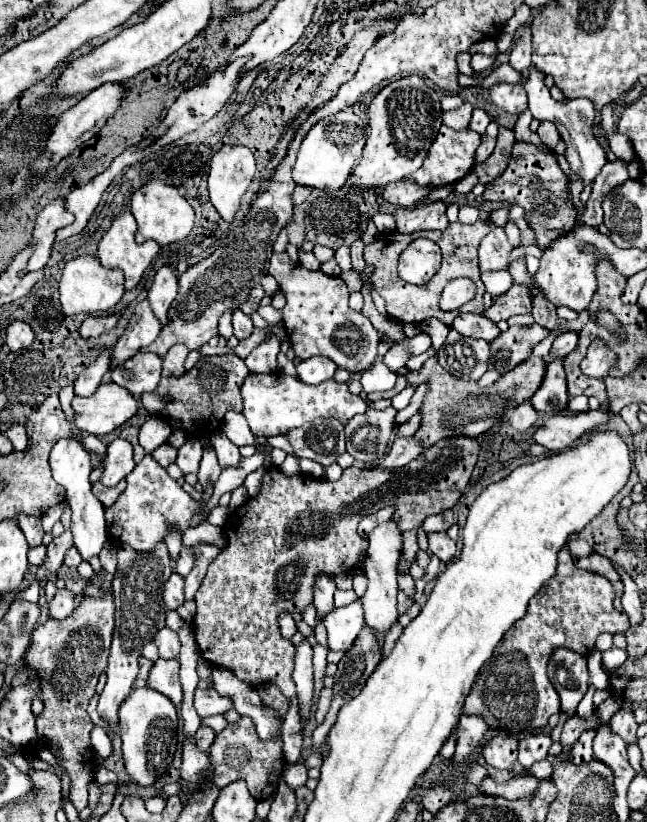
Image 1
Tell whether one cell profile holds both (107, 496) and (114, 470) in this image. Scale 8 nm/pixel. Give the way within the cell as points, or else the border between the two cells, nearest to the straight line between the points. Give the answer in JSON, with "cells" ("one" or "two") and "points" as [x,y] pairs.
{"cells":"two","points":[[100,481],[103,484],[105,484],[106,487],[113,487],[116,486],[121,480],[124,480]]}

